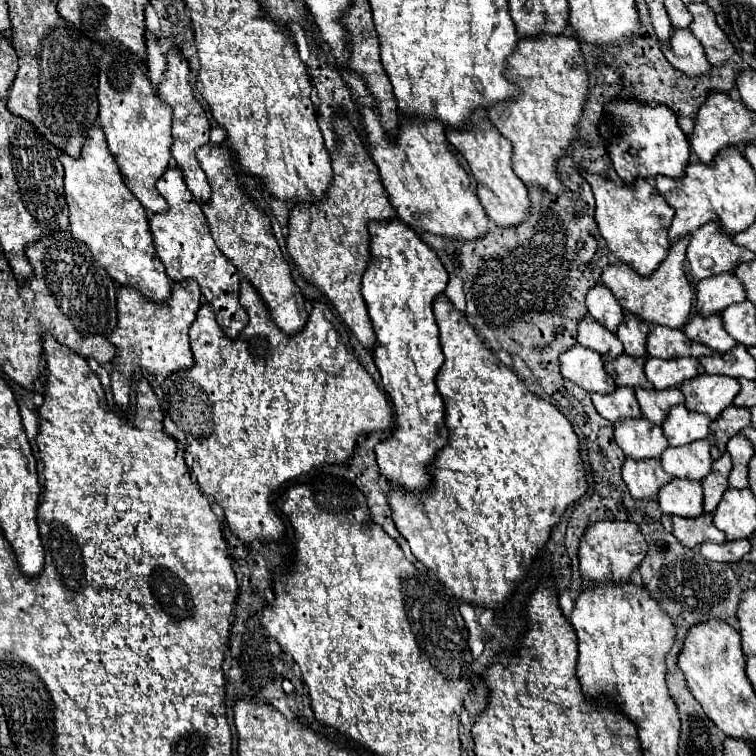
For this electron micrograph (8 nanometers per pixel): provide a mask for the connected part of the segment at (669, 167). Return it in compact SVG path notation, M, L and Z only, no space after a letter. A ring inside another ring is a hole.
M612 100L604 106L604 114L606 118L600 120L598 132L604 136L604 140L610 138L610 142L606 144L608 156L614 164L614 170L626 184L634 182L634 178L638 176L684 176L684 168L690 158L690 144L676 122L676 114L668 106L648 106L632 100Z

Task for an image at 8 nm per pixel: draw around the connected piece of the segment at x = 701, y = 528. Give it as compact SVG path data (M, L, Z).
M702 514L698 518L672 516L672 526L674 526L676 538L680 542L684 542L684 546L688 546L688 548L696 548L706 540L712 540L712 542L724 542L726 540L726 534L720 532L712 524L712 514Z

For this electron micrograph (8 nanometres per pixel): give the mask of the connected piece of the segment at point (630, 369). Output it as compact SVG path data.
M620 354L614 360L606 360L604 368L608 368L608 374L612 374L614 382L618 386L642 386L652 390L654 386L648 382L646 374L644 374L644 364L646 358L634 358L628 354Z

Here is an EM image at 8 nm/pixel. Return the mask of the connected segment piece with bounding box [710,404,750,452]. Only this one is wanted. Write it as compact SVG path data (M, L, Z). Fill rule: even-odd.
M730 404L726 410L722 410L722 414L710 424L710 432L714 434L714 444L718 446L718 450L724 452L726 442L748 424L750 424L748 408L738 408L738 406Z

